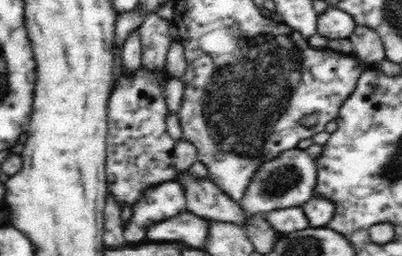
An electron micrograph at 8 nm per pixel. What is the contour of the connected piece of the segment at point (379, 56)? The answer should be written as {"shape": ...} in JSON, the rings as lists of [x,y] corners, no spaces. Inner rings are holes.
{"shape":[[[368,26],[355,27],[348,36],[352,42],[353,54],[366,68],[379,69],[379,62],[385,57],[384,44],[376,30]]]}

